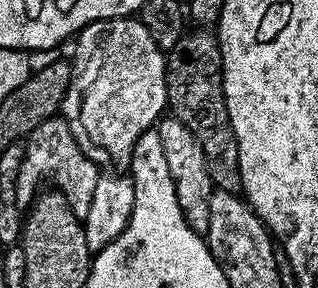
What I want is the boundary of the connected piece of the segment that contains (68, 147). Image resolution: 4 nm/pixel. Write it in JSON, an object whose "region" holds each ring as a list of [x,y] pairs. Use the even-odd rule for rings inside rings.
{"region":[[[53,117],[42,121],[42,125],[38,125],[38,129],[34,129],[26,137],[24,160],[16,178],[16,190],[21,200],[31,200],[34,193],[41,190],[40,182],[49,179],[52,182],[49,184],[66,197],[70,209],[83,217],[90,209],[90,200],[94,198],[94,185],[98,185],[101,174],[101,168],[94,161],[90,161],[86,153],[82,153],[78,141],[74,141],[74,133],[70,133],[70,125],[65,119]]]}

